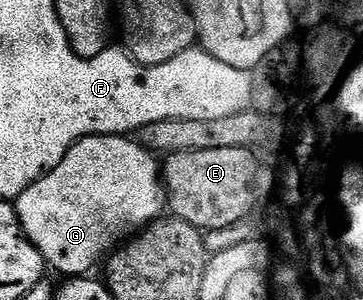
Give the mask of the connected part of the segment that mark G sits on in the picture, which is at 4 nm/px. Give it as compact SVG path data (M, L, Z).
M124 135L81 138L77 142L78 149L67 148L57 158L53 168L18 194L16 221L20 226L21 236L38 250L38 254L51 270L74 273L70 275L86 275L93 267L94 260L117 239L118 233L124 232L129 225L134 225L137 221L145 222L146 212L157 203L158 189L154 186L151 154L143 149L137 140L128 141L126 138L128 137Z

